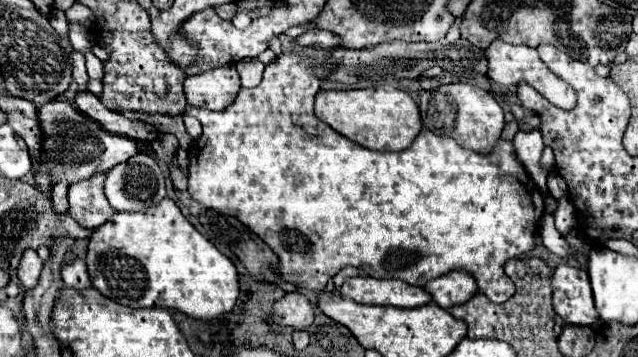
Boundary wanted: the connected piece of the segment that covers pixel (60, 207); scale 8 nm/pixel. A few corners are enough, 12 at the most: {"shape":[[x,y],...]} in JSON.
{"shape":[[57,183],[51,201],[59,213],[67,211],[67,183]]}

